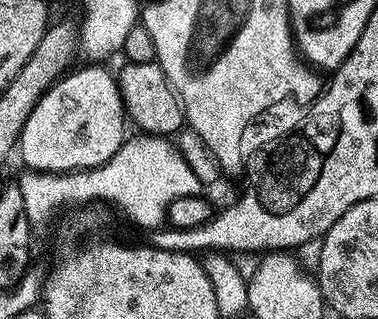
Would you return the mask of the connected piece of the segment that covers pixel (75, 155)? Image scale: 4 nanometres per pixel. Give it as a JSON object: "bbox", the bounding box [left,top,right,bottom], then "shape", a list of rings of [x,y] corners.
{"bbox":[18,62,126,172],"shape":[[[92,62],[60,77],[34,106],[20,135],[18,156],[34,172],[82,172],[109,161],[124,144],[126,113],[117,77]]]}

